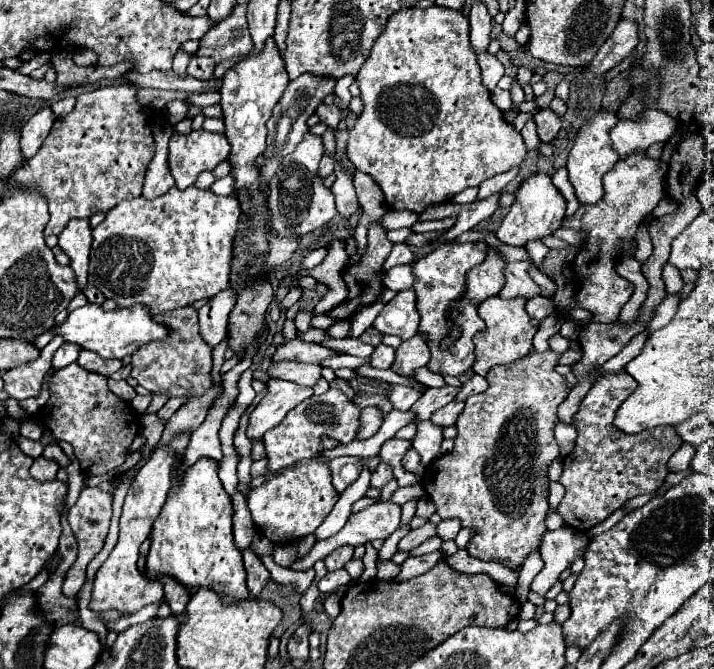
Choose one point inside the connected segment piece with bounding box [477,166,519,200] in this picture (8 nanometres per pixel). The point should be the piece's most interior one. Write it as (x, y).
(497, 183)

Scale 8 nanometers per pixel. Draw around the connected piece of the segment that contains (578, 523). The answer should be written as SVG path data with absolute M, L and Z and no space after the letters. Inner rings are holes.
M627 372L603 374L581 400L579 410L573 416L573 426L577 430L575 448L565 456L559 480L565 486L565 496L557 512L563 516L565 526L587 532L603 522L613 510L621 508L629 498L651 494L665 482L665 476L669 474L667 460L683 444L675 428L653 428L631 436L613 426L615 412L621 404L617 400L627 400L635 388L637 380ZM603 400L609 400L609 404L603 406Z

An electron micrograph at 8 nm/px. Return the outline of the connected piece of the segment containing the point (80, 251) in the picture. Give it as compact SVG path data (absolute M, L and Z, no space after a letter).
M71 220L67 228L59 234L61 250L71 258L71 268L75 272L75 280L79 290L87 286L87 270L89 270L89 250L91 250L91 224L89 220Z

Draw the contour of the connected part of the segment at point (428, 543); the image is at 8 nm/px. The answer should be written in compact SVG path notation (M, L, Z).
M433 536L431 540L425 540L423 544L413 548L410 555L420 556L423 554L429 554L429 552L433 552L433 550L441 550L441 544L443 544L443 540L441 540L439 536Z

